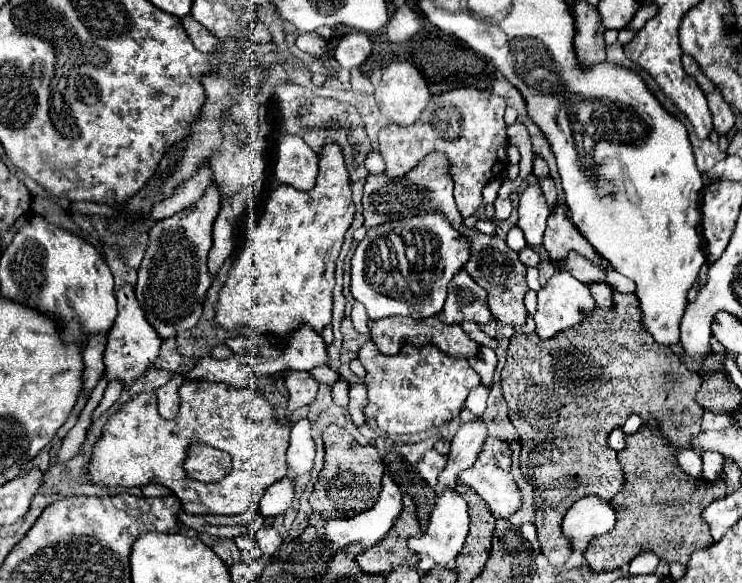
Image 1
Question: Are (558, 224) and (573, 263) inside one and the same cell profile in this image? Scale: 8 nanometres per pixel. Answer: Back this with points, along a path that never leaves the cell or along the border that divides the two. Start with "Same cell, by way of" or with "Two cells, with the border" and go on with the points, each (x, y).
Two cells, with the border (553, 262), (562, 260), (565, 258), (566, 253), (575, 251), (606, 269)

